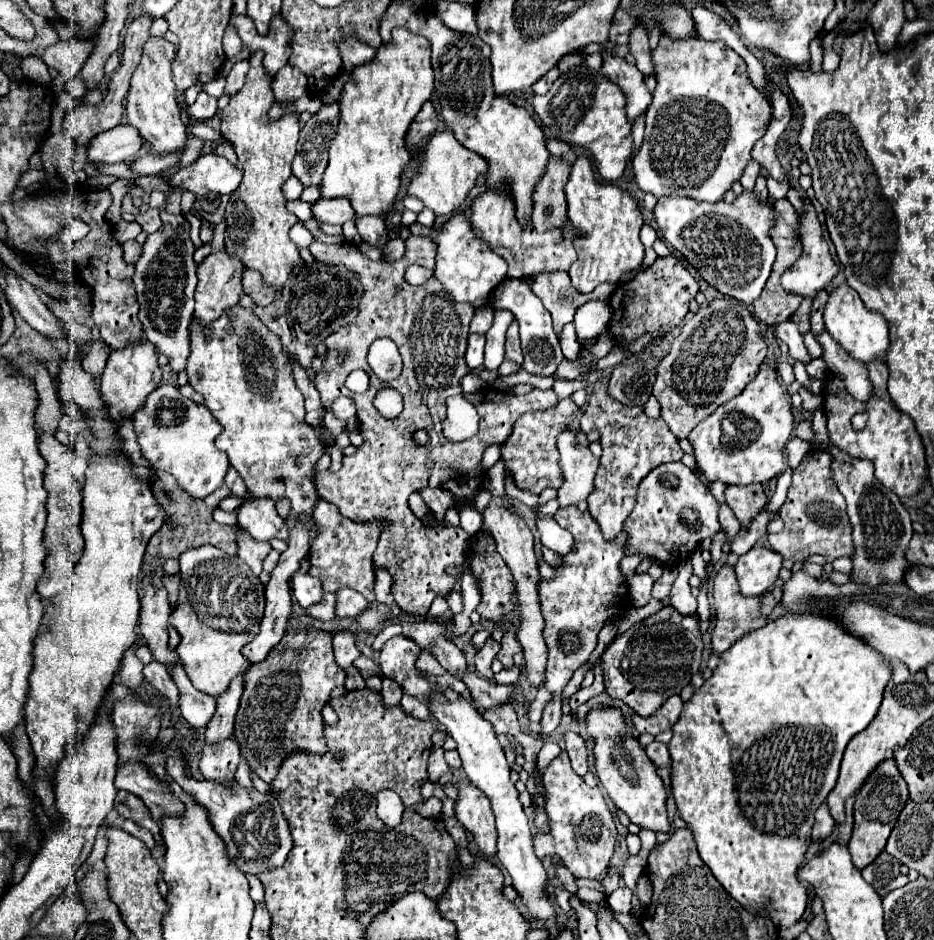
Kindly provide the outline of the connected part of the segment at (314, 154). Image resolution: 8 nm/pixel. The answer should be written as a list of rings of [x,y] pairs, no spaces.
[[[336,102],[324,104],[322,110],[302,126],[298,154],[292,162],[292,174],[304,186],[322,184],[322,174],[328,164],[328,148],[332,144],[332,136],[336,134],[338,114]]]

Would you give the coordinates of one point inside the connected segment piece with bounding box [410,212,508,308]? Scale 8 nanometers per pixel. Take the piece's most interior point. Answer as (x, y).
(469, 270)

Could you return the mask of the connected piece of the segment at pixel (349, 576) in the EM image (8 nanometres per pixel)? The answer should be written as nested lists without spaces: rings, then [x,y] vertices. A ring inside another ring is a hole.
[[[318,500],[312,512],[312,520],[318,526],[318,534],[310,546],[310,574],[322,580],[324,592],[336,592],[344,586],[358,590],[370,604],[376,602],[374,596],[374,568],[372,554],[376,550],[382,528],[388,524],[386,520],[370,520],[370,522],[354,522],[344,518],[338,508],[326,500]]]

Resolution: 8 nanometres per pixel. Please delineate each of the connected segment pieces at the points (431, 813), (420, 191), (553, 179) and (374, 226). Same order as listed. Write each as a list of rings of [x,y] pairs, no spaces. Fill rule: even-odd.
[[[432,796],[430,800],[416,804],[414,810],[416,810],[420,816],[424,816],[424,818],[438,818],[440,812],[442,812],[442,802],[440,802],[436,796]]]
[[[440,130],[428,140],[428,144],[422,152],[422,164],[420,164],[416,176],[412,176],[412,182],[408,186],[408,194],[420,198],[426,208],[434,210],[436,216],[448,216],[456,206],[462,206],[468,192],[474,188],[476,178],[480,174],[484,174],[486,168],[488,168],[488,164],[480,154],[464,148],[452,136],[452,132]]]
[[[550,156],[548,166],[532,194],[532,202],[534,202],[532,222],[536,230],[546,232],[548,228],[556,228],[556,226],[564,228],[568,220],[566,194],[564,194],[568,176],[570,176],[568,160],[560,156]]]
[[[360,216],[354,222],[356,222],[358,234],[362,236],[364,242],[368,242],[370,246],[376,246],[376,248],[384,248],[386,240],[388,240],[384,220],[380,220],[378,216]]]

